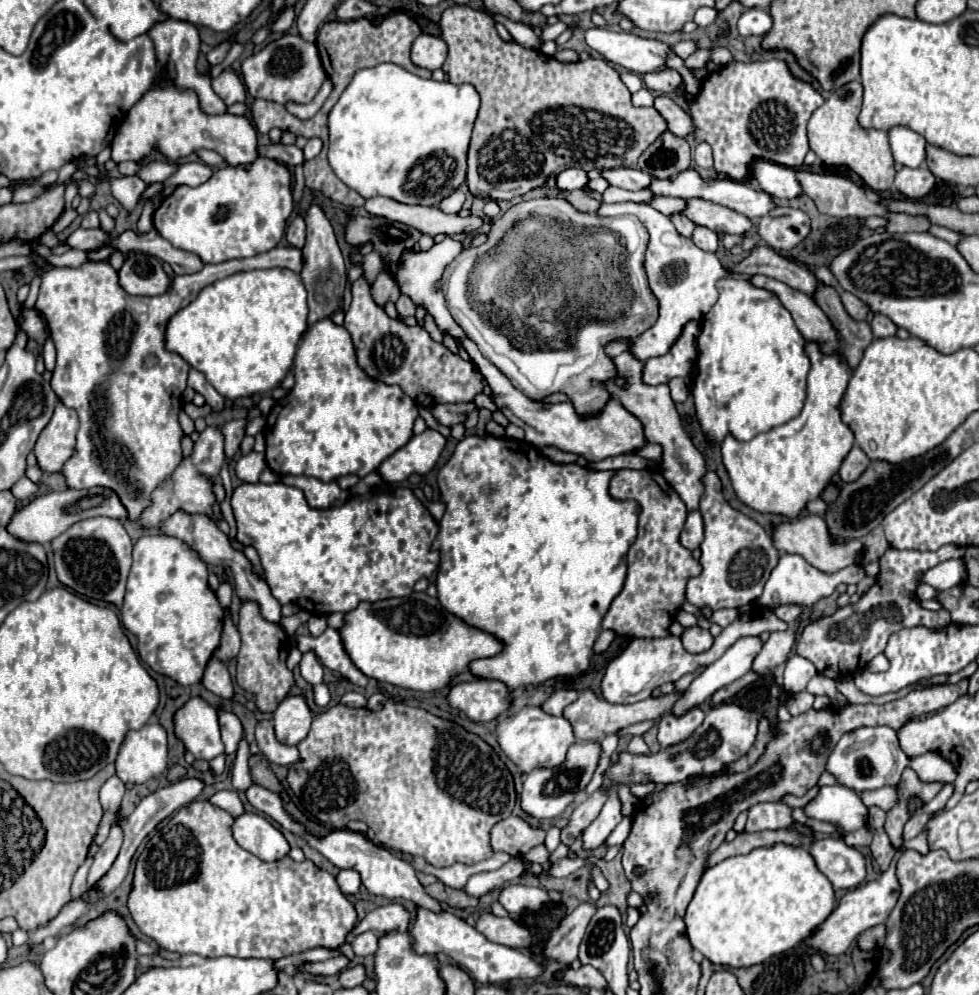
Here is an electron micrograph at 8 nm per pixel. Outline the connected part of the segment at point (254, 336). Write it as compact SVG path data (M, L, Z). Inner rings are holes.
M271 268L271 270L253 270L253 272L237 272L235 276L227 276L223 280L217 280L215 284L209 284L207 288L203 288L203 292L199 292L199 296L183 310L179 310L171 320L169 320L169 326L167 326L167 350L173 350L177 352L179 356L183 356L183 360L187 360L191 364L191 368L199 370L201 374L205 374L205 378L213 384L213 388L229 398L229 400L237 400L237 398L243 398L243 396L255 396L255 394L263 394L263 392L269 392L273 390L289 372L291 364L293 364L293 358L295 358L295 352L297 352L297 346L307 330L307 292L303 288L303 282L301 282L301 276L287 270L287 268Z

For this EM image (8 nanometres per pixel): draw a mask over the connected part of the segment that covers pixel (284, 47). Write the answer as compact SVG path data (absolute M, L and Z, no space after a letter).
M285 34L269 42L265 48L243 62L241 72L245 86L253 98L263 98L279 104L285 104L289 100L297 104L311 102L323 80L327 78L315 44L303 44L303 40L299 40L299 36L295 34Z

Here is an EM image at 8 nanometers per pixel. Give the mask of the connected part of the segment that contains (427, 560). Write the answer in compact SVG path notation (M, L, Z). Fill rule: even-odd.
M275 482L275 484L241 484L231 496L231 508L233 508L235 520L237 520L237 540L241 544L253 546L259 552L261 566L265 570L265 580L267 580L267 584L271 584L273 596L281 604L297 604L301 610L307 610L311 614L351 612L363 600L365 602L379 602L379 600L387 600L387 598L405 598L405 596L409 596L413 592L413 584L419 578L429 578L439 566L439 552L433 550L433 540L435 540L435 536L439 532L439 526L431 518L427 506L407 486L395 486L395 488L387 488L387 490L379 490L379 492L369 492L365 496L353 496L343 506L327 508L327 510L315 510L315 508L311 508L307 504L307 500L303 498L303 492L299 492L299 488L291 488L291 486L283 484L283 482Z

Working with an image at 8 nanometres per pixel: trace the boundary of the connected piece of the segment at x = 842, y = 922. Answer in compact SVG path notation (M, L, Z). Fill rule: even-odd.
M904 851L897 852L897 856L893 859L891 868L885 870L885 872L881 874L881 878L877 878L877 880L873 880L873 882L865 882L865 884L861 884L861 886L857 886L857 888L845 892L845 896L841 898L839 906L837 906L837 908L831 912L831 916L829 916L829 918L827 918L827 920L825 920L815 932L813 932L813 936L811 936L805 944L811 946L811 948L815 948L815 950L821 952L821 954L843 954L843 952L855 942L855 938L857 938L859 934L863 934L865 930L869 930L869 928L873 928L873 926L883 924L883 922L887 920L889 912L893 910L893 906L897 904L897 898L899 898L899 890L901 890L901 886L899 886L899 880L897 880L897 876L895 876L895 866L893 866L893 864L896 863L903 852Z

